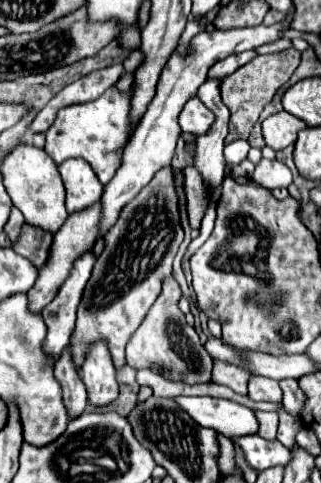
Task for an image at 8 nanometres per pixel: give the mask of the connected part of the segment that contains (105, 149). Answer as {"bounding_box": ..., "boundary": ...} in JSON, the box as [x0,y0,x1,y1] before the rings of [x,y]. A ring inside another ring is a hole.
{"bounding_box":[45,84,135,184],"boundary":[[[131,84],[131,88],[127,92],[121,92],[117,86],[111,86],[97,100],[61,108],[57,112],[53,126],[45,134],[47,136],[45,152],[57,164],[67,158],[75,158],[75,156],[85,158],[91,164],[91,168],[95,170],[97,178],[103,184],[107,184],[111,180],[111,176],[115,174],[115,170],[119,168],[119,164],[123,160],[123,150],[135,132],[135,126],[131,122],[133,88],[135,88],[135,84]]]}

